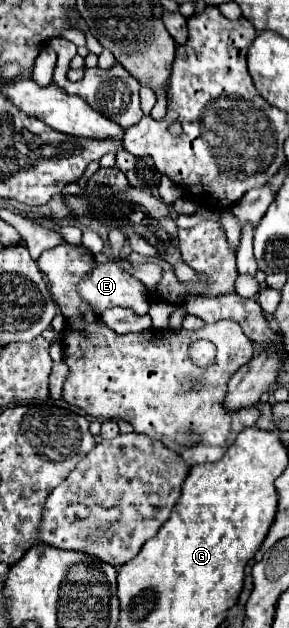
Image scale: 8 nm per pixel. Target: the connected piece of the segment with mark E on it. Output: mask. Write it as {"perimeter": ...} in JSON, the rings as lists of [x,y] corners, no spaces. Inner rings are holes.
{"perimeter":[[[114,259],[100,265],[94,263],[92,271],[80,279],[78,293],[96,315],[110,307],[130,307],[136,315],[146,315],[150,308],[150,299],[140,281],[120,269]]]}

